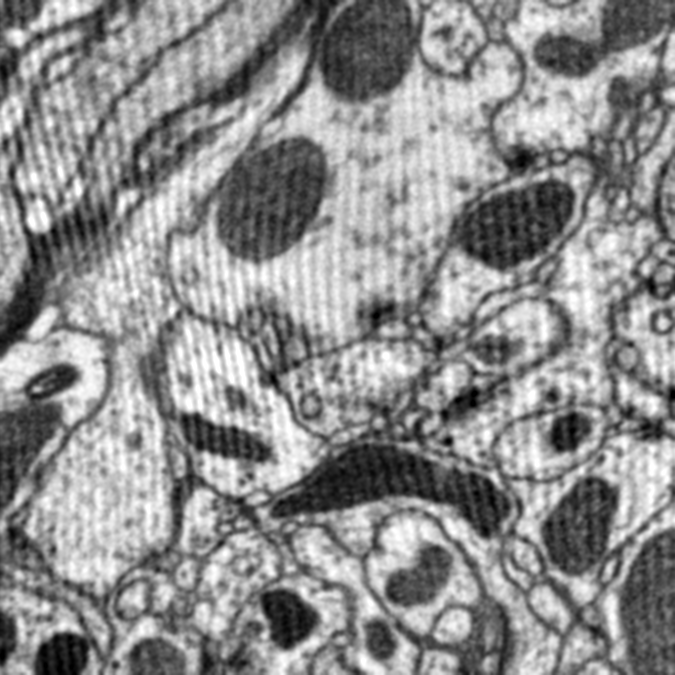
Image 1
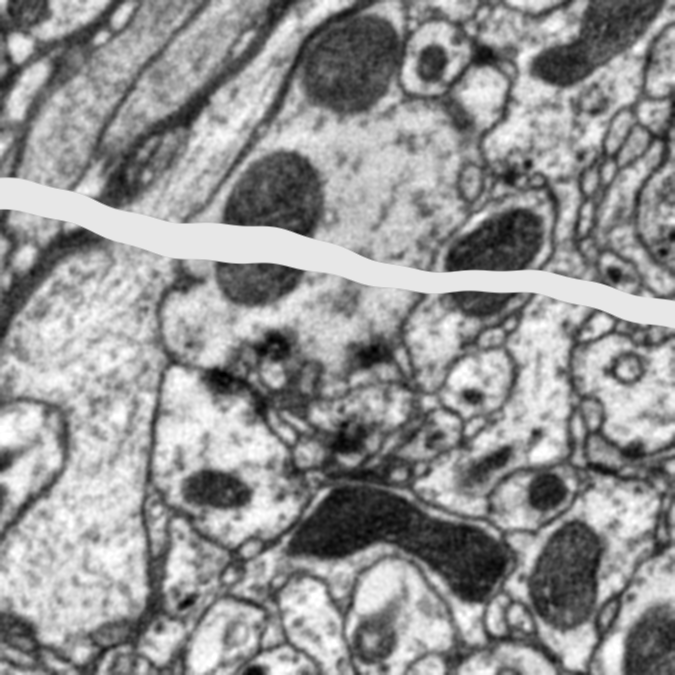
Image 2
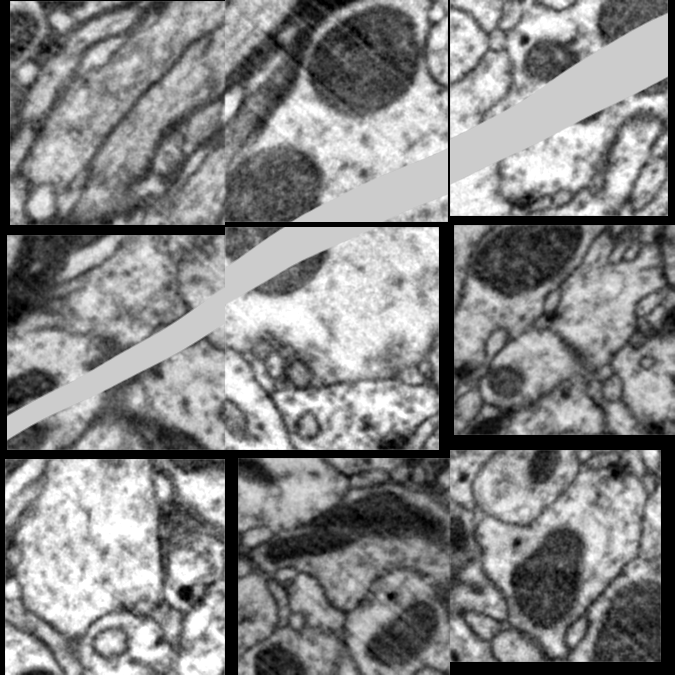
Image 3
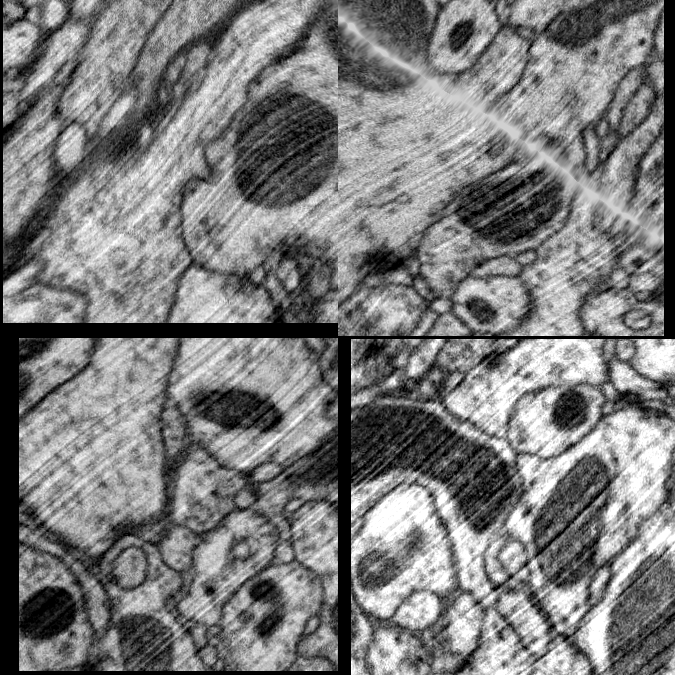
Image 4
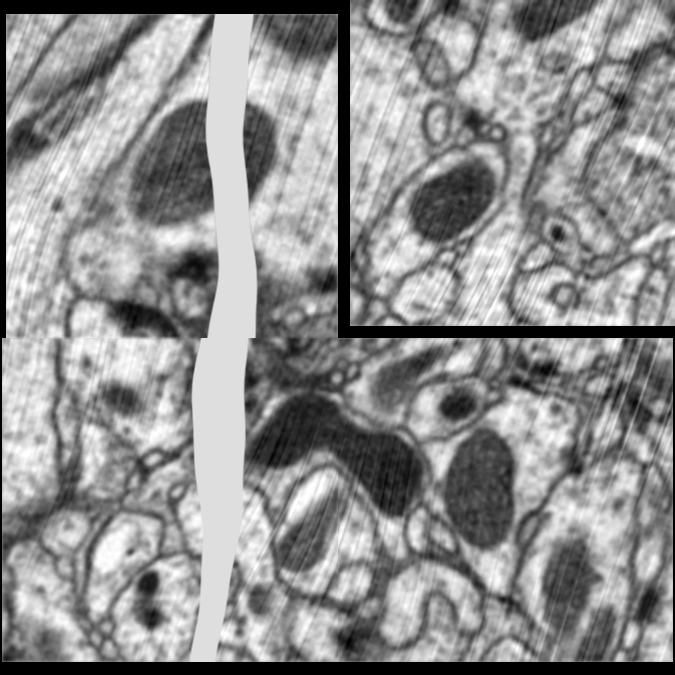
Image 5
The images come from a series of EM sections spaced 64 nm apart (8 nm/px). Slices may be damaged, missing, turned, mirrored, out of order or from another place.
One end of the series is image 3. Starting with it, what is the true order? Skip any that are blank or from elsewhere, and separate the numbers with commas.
3, 1, 4, 2, 5

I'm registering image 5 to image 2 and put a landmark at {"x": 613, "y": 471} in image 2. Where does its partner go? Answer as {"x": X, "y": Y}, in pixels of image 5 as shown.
{"x": 530, "y": 386}

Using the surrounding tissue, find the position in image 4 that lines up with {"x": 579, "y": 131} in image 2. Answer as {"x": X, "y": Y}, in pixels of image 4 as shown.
{"x": 588, "y": 90}

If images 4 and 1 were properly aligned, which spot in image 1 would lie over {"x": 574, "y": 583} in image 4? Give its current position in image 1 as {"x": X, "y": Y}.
{"x": 589, "y": 566}

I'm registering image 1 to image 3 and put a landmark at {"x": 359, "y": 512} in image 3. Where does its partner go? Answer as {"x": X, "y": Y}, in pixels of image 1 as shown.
{"x": 347, "y": 470}

